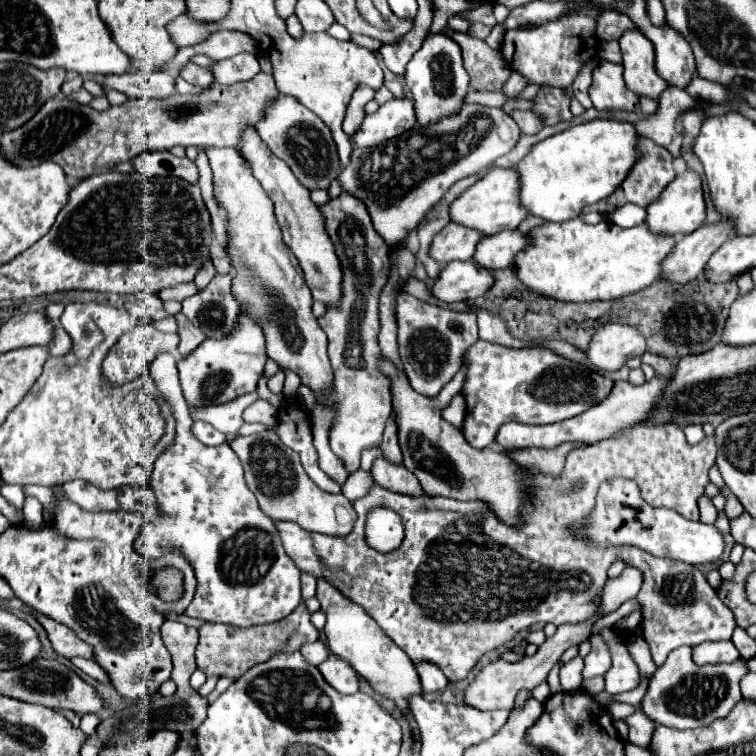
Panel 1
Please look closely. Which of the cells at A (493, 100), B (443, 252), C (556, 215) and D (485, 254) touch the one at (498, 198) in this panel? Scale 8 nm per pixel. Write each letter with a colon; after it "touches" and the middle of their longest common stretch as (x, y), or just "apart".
A: apart
B: touches (466, 227)
C: touches (518, 192)
D: touches (500, 231)

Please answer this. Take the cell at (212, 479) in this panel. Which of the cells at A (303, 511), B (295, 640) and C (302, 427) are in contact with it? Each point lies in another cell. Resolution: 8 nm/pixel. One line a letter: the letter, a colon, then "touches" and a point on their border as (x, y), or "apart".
A: touches (247, 484)
B: touches (255, 624)
C: apart

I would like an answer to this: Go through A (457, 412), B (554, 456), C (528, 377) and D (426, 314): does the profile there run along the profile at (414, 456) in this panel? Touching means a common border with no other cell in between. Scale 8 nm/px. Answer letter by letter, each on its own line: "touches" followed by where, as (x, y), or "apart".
A: touches (446, 407)
B: touches (517, 462)
C: touches (469, 443)
D: touches (428, 395)

